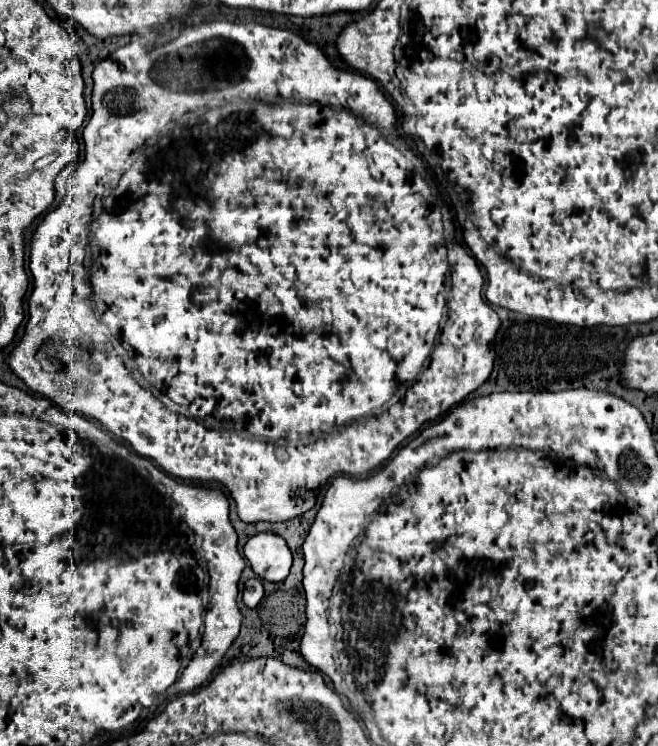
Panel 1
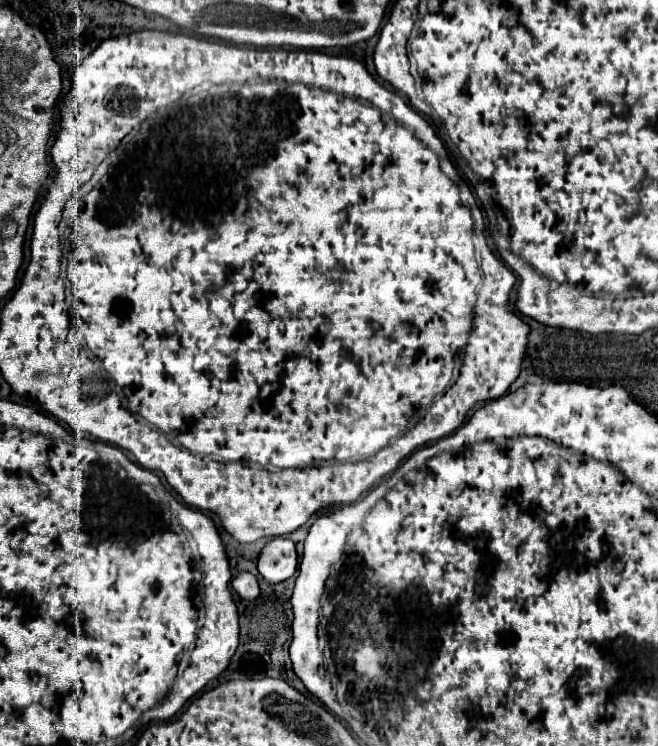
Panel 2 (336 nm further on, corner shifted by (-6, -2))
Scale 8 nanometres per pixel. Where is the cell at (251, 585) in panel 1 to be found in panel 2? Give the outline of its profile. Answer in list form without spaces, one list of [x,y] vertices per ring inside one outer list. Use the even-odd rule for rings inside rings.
[[[240,573],[238,577],[232,579],[232,587],[234,591],[246,599],[246,601],[254,601],[260,595],[260,587],[258,587],[258,579],[252,573]]]

